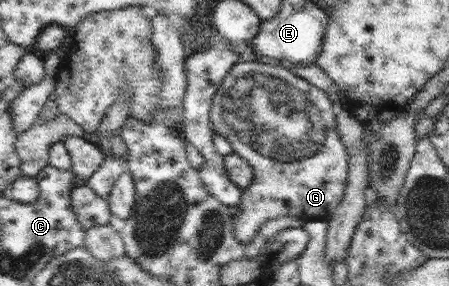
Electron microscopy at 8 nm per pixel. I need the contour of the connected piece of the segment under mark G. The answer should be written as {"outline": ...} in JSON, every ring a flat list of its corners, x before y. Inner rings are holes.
{"outline":[[238,60,227,73,212,98,210,121,216,139,224,136,232,144,232,150,253,167,253,183,242,191,237,206,239,213,234,221,234,235,238,241,248,243,266,220,287,213,305,221,329,220,343,198,349,178,349,155,340,139,336,110,324,90,281,64,272,66]]}

